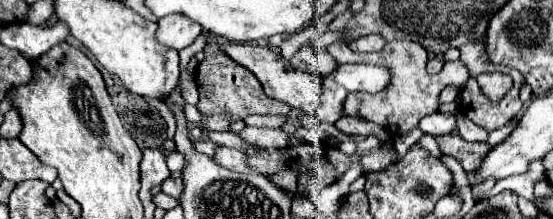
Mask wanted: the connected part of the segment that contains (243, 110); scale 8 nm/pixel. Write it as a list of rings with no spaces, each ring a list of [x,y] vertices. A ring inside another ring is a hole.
[[[207,44],[205,46],[205,60],[197,66],[195,82],[199,88],[199,102],[197,110],[205,116],[205,128],[207,130],[229,130],[229,124],[235,120],[243,120],[249,114],[287,114],[291,108],[289,104],[281,100],[269,98],[257,78],[227,58],[221,50],[219,44]]]

